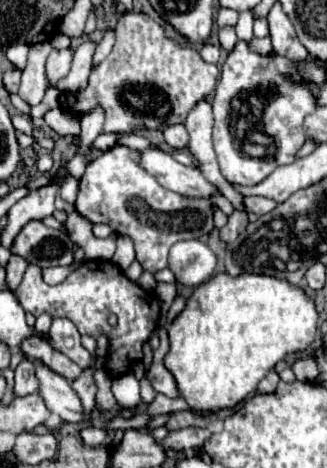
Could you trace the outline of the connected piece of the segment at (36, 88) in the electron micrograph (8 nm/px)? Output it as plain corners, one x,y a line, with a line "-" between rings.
42,42
40,46
32,46
28,54
28,64
22,72
22,84
18,94
30,104
36,106
44,98
44,90
48,88
46,74
44,74
44,62
50,54
52,46
48,42

